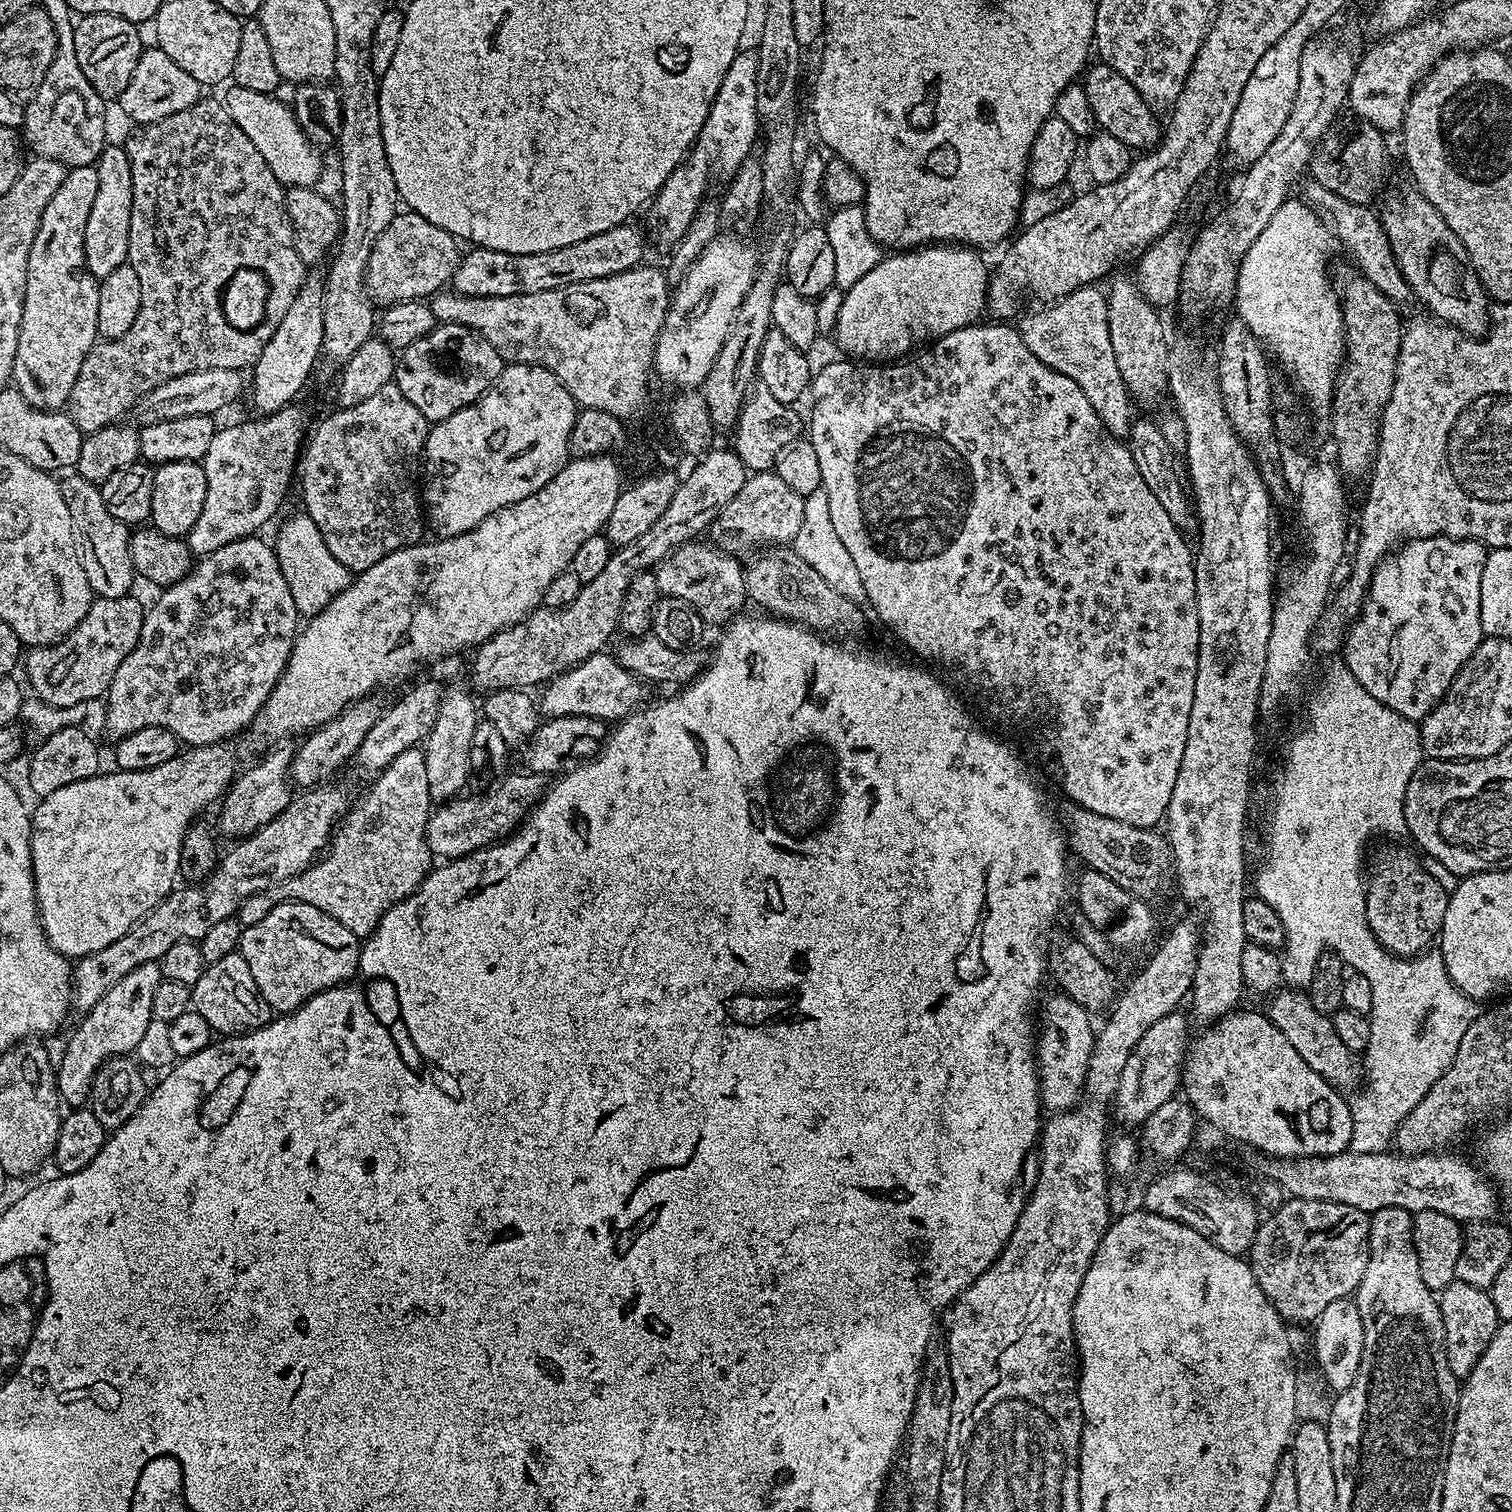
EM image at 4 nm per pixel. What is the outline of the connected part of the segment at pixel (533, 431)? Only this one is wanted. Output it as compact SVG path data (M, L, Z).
M505 364L496 381L488 387L487 392L476 403L467 404L462 410L450 414L450 418L435 421L429 427L428 441L424 447L423 463L426 465L426 480L428 476L428 488L426 484L426 516L431 527L433 524L440 531L437 533L441 537L466 534L470 530L474 530L474 526L478 526L478 522L482 522L490 514L494 514L514 502L522 502L522 498L530 498L530 494L542 490L542 486L546 486L546 482L550 482L550 478L557 476L561 468L570 459L568 439L576 422L577 411L576 399L573 398L566 386L562 386L560 379L550 370L546 370L537 364Z

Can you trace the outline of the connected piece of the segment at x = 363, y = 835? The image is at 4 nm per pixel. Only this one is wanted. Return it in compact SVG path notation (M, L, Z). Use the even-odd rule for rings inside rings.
M417 746L398 754L368 788L368 793L360 801L353 803L339 821L326 851L315 864L311 864L302 874L286 878L286 882L270 886L258 894L250 894L242 902L238 920L244 928L254 926L254 922L266 918L274 906L290 902L306 902L306 906L318 906L322 914L342 922L346 930L356 936L368 938L375 933L380 920L398 902L407 896L413 896L416 888L428 877L434 867L434 857L428 849L428 817L434 811L434 802L430 798L430 781L426 779L426 758L423 747Z

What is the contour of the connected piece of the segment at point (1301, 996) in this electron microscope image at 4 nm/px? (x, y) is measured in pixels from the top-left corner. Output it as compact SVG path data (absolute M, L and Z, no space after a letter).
M1280 990L1271 997L1272 1005L1266 1008L1266 1015L1274 1022L1282 1034L1286 1034L1294 1050L1302 1054L1306 1066L1317 1072L1326 1083L1337 1090L1352 1088L1361 1083L1362 1064L1353 1052L1346 1046L1342 1046L1342 1038L1332 1025L1332 1016L1319 1012L1311 995L1304 990Z

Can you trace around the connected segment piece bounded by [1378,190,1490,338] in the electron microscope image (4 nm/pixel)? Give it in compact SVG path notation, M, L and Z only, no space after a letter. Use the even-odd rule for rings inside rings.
M1392 192L1378 208L1384 233L1388 235L1394 258L1412 288L1417 301L1429 308L1437 321L1443 322L1459 332L1473 338L1488 335L1490 327L1490 300L1482 294L1480 279L1462 246L1458 234L1446 226L1442 214L1430 206L1422 193Z

